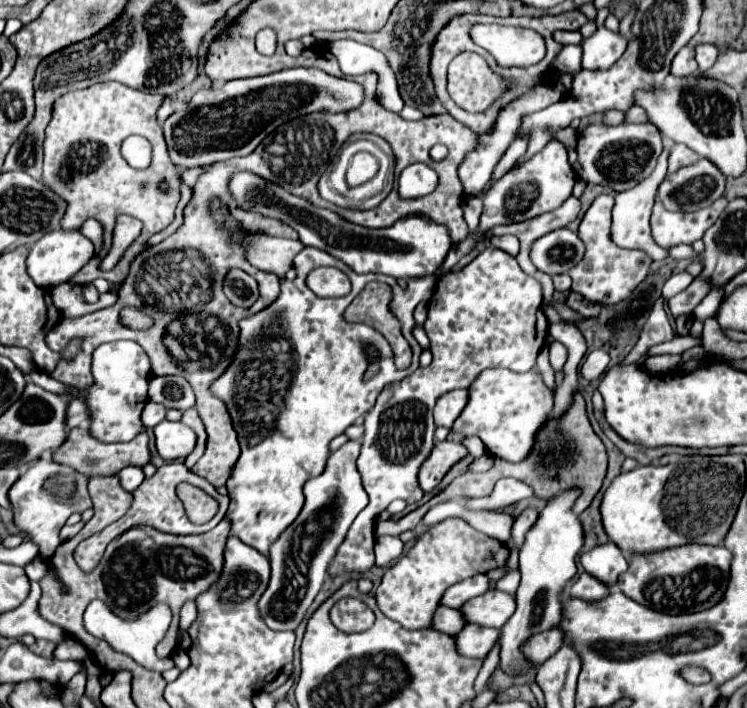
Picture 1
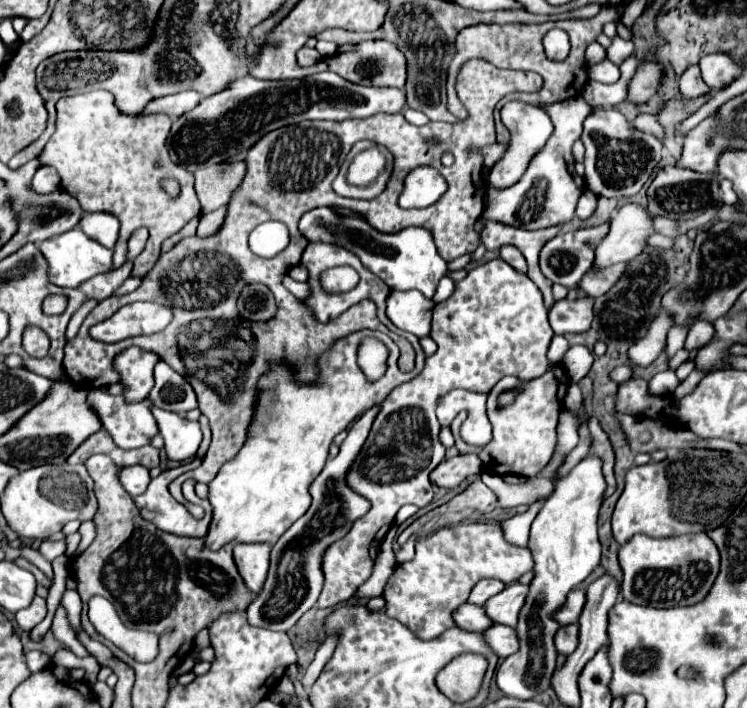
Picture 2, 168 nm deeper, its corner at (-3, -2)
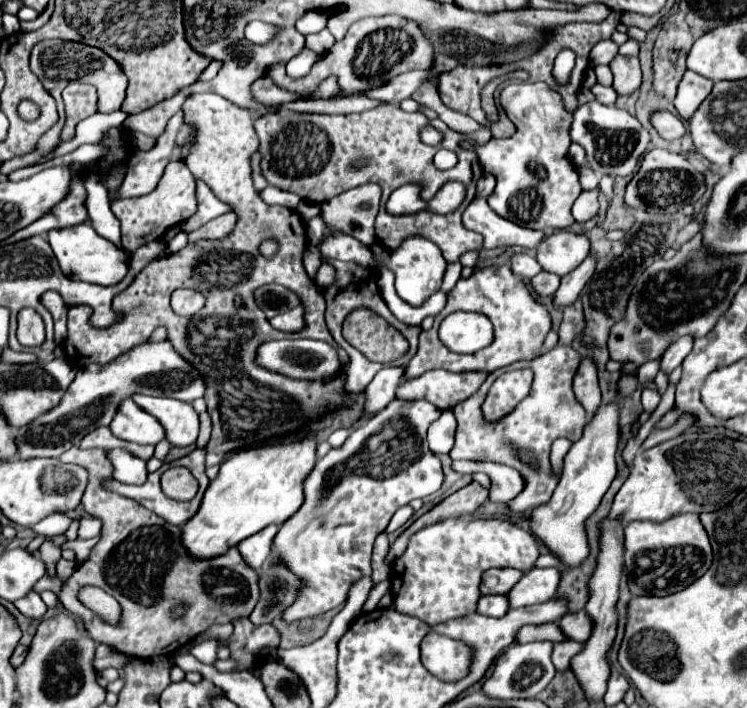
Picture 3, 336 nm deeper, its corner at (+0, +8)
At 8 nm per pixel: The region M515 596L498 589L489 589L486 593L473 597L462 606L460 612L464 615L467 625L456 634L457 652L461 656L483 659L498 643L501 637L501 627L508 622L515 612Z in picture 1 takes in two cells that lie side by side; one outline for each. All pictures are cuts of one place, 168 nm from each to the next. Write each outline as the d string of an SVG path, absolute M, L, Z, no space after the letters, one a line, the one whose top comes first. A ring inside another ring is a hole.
M498 589L473 597L462 606L460 612L467 624L475 624L501 630L515 612L515 596Z
M467 624L455 637L457 652L461 656L484 660L500 640L501 630Z

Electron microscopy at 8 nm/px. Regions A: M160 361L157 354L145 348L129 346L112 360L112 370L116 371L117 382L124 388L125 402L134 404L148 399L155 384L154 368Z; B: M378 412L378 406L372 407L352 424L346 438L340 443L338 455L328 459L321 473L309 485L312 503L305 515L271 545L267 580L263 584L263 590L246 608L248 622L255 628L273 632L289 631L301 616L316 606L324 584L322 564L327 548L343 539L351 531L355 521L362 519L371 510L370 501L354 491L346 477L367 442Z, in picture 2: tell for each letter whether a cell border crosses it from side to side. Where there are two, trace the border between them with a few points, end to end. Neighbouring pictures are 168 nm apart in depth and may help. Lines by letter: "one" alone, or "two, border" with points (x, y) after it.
A: one
B: one

